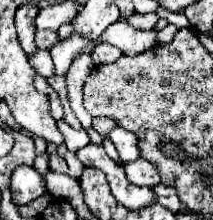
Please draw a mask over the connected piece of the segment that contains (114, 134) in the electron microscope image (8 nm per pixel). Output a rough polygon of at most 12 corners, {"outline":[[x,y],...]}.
{"outline":[[114,127],[106,137],[122,163],[138,159],[136,135]]}

